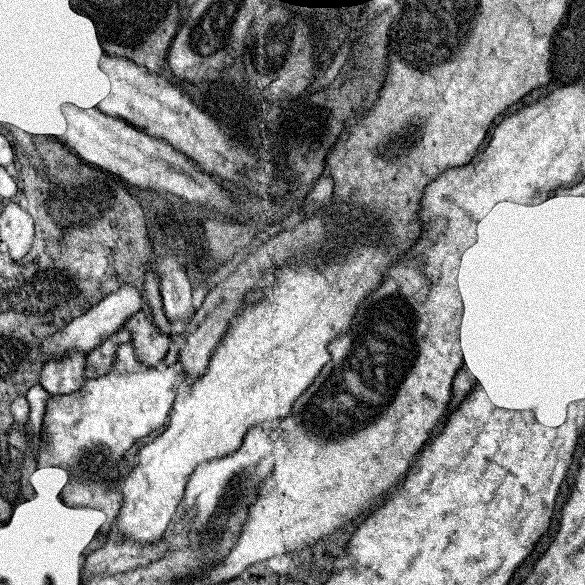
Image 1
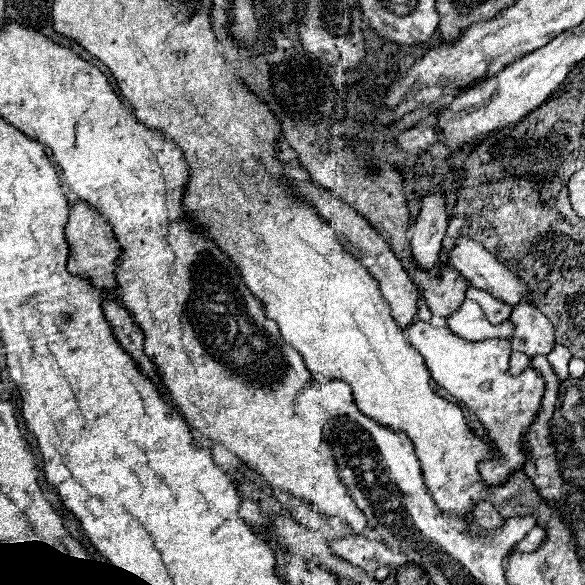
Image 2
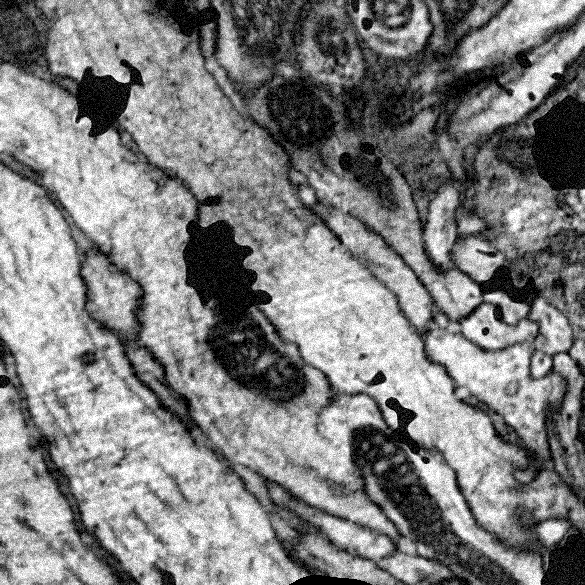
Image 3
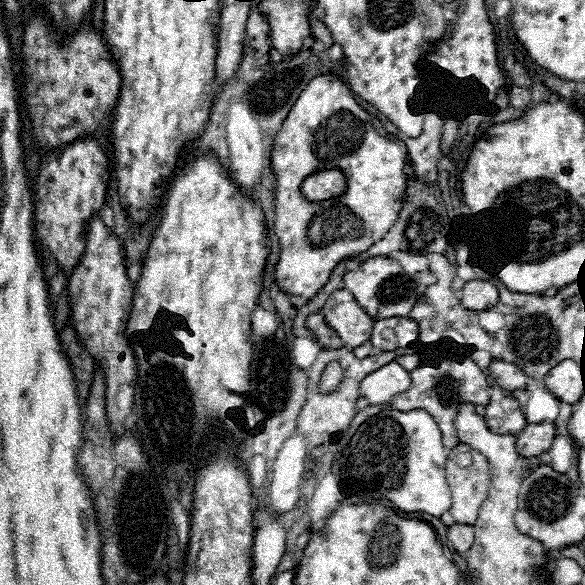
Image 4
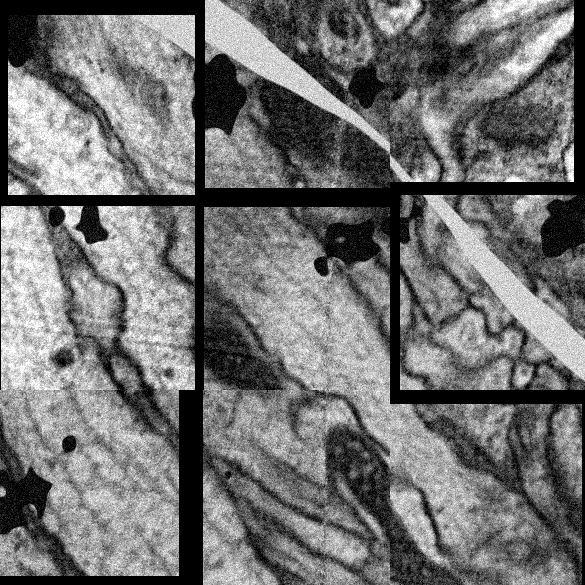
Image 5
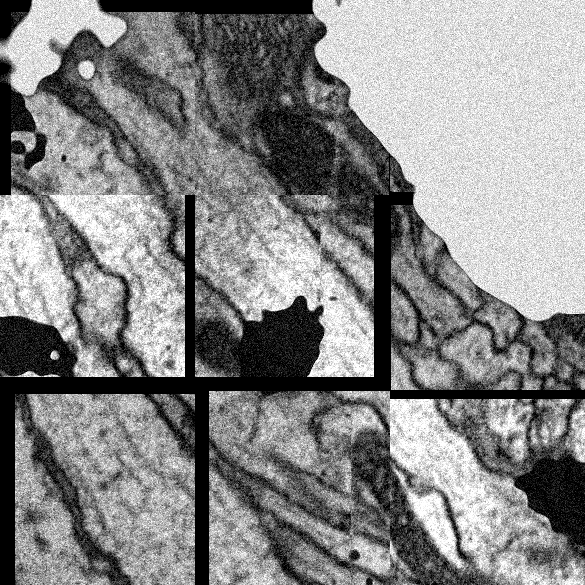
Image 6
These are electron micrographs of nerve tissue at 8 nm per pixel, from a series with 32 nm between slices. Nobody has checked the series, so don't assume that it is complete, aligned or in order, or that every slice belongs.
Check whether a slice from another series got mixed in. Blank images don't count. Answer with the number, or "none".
4

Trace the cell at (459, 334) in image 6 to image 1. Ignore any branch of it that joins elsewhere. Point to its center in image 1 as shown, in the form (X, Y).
(124, 361)

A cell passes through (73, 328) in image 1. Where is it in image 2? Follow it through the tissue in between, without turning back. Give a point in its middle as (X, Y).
(470, 258)

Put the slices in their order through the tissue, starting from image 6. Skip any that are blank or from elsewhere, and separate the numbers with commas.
6, 5, 3, 2, 1

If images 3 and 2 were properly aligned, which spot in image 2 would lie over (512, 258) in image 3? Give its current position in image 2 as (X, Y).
(498, 255)

